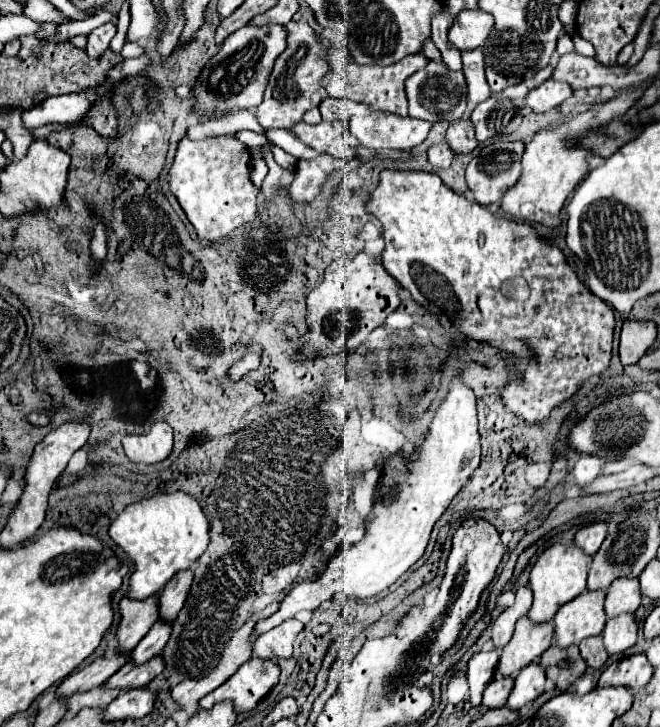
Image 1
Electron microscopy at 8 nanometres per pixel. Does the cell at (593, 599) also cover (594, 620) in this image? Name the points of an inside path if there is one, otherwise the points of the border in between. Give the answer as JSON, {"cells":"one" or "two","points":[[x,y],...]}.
{"cells":"one","points":[[585,610]]}

